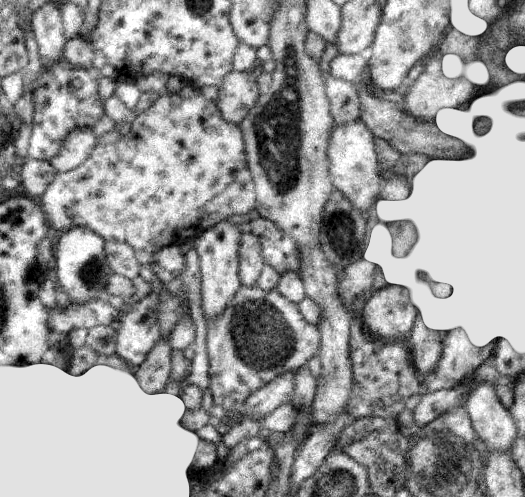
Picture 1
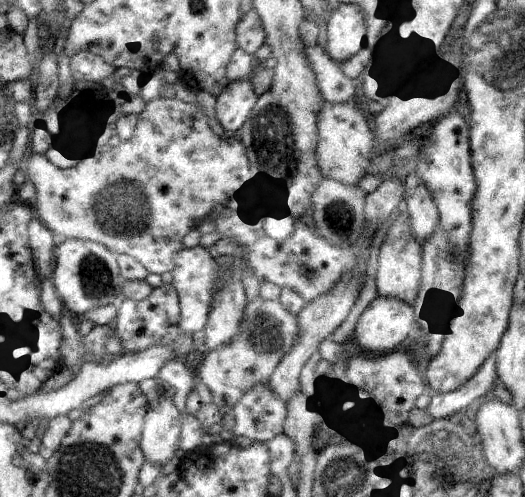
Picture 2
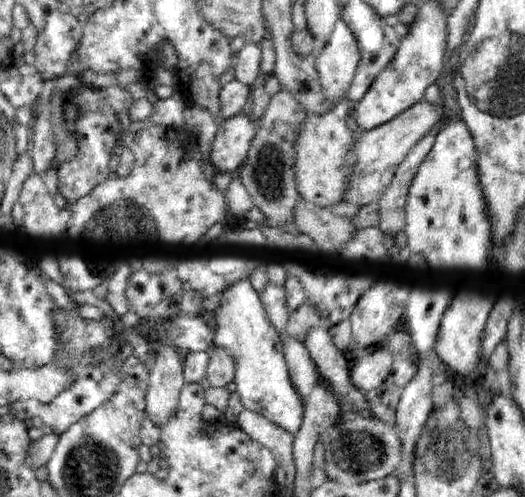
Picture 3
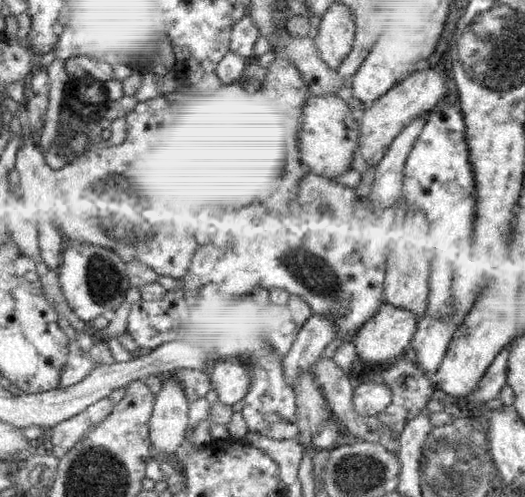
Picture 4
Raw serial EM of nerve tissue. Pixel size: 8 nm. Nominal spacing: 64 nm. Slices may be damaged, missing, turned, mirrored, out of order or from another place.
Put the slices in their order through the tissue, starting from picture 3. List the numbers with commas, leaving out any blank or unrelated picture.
3, 4, 2, 1

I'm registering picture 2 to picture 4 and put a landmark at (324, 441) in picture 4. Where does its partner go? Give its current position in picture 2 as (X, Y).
(316, 440)

